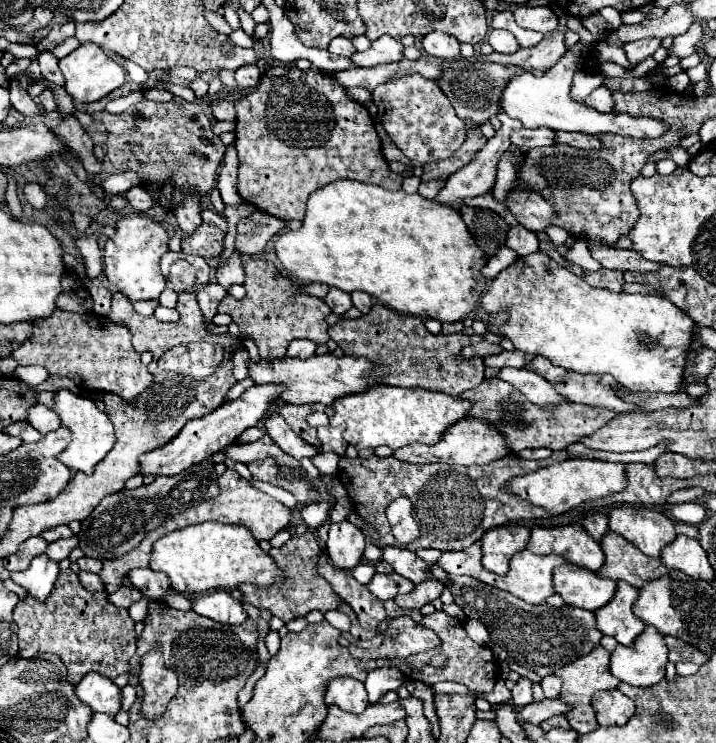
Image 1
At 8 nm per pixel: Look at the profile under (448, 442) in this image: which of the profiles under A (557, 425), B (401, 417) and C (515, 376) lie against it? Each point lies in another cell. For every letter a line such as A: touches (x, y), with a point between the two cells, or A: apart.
A: touches (493, 427)
B: touches (426, 443)
C: apart

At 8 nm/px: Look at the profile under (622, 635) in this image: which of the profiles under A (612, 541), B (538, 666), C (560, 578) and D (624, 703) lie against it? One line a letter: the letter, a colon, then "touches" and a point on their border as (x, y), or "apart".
A: touches (629, 583)
B: touches (596, 625)
C: touches (609, 600)
D: apart

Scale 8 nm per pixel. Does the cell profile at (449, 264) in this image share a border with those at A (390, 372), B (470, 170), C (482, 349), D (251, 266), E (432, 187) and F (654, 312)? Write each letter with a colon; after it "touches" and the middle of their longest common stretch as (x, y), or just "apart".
A: touches (398, 311)
B: touches (444, 203)
C: apart
D: touches (291, 277)
E: touches (425, 196)
F: touches (481, 294)

